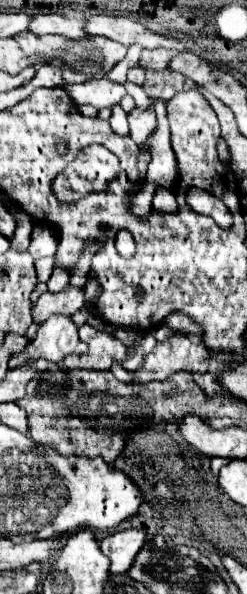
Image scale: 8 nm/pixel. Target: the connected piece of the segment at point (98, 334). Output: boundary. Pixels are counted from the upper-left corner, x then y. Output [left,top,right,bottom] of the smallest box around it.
[72,325,126,371]

